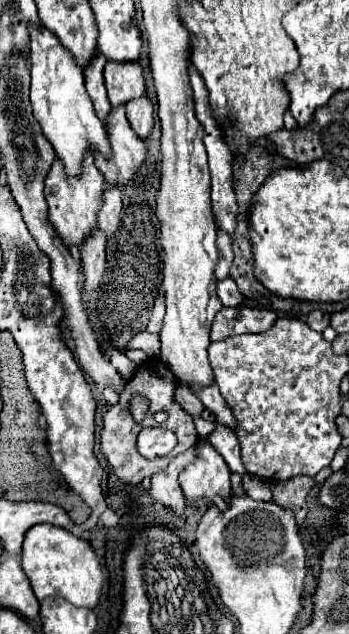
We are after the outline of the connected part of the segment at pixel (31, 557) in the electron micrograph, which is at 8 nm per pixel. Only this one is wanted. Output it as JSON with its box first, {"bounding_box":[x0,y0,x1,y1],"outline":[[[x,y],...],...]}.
{"bounding_box":[22,523,102,607],"outline":[[[40,523],[34,525],[24,535],[22,545],[22,569],[30,579],[32,591],[42,601],[50,595],[60,595],[74,603],[76,607],[96,607],[100,589],[102,589],[102,569],[92,551],[92,547],[84,541],[74,537],[70,531],[60,529],[56,525]]]}

